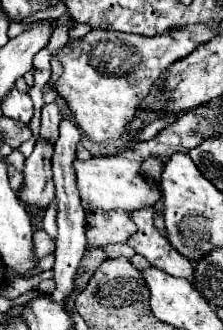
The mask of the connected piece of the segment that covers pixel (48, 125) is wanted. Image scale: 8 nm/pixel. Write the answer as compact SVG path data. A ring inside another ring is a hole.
M55 102L45 104L41 108L41 132L39 132L39 136L55 142L59 136L59 120L61 120L61 112L59 112L57 104Z

